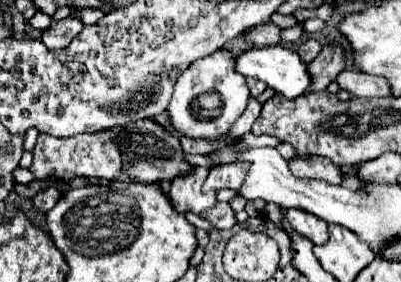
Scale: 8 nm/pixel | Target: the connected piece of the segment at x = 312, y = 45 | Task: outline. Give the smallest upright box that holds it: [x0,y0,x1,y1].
[298,39,322,63]

